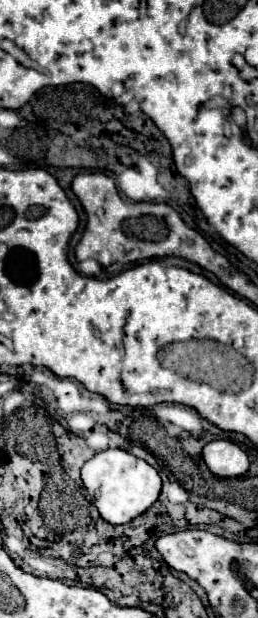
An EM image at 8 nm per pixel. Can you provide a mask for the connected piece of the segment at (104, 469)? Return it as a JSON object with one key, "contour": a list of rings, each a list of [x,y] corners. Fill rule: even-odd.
{"contour":[[[123,449],[99,451],[83,465],[81,479],[85,489],[93,497],[93,503],[99,509],[101,517],[111,525],[121,525],[139,517],[157,501],[161,493],[161,477],[157,469]]]}

